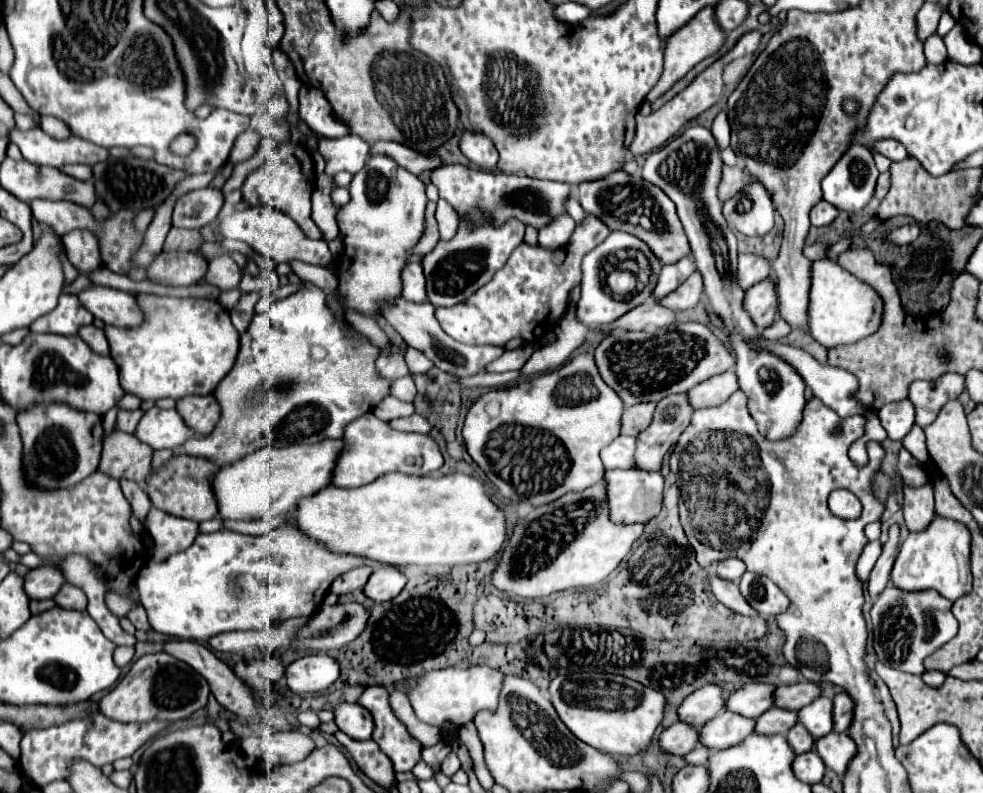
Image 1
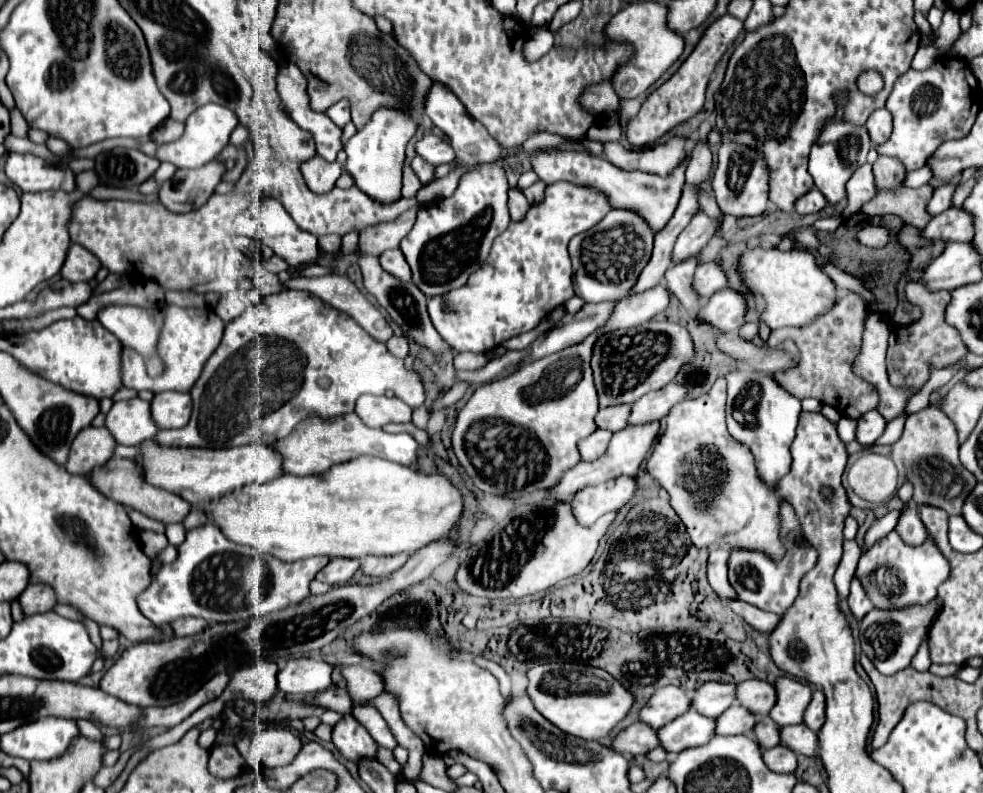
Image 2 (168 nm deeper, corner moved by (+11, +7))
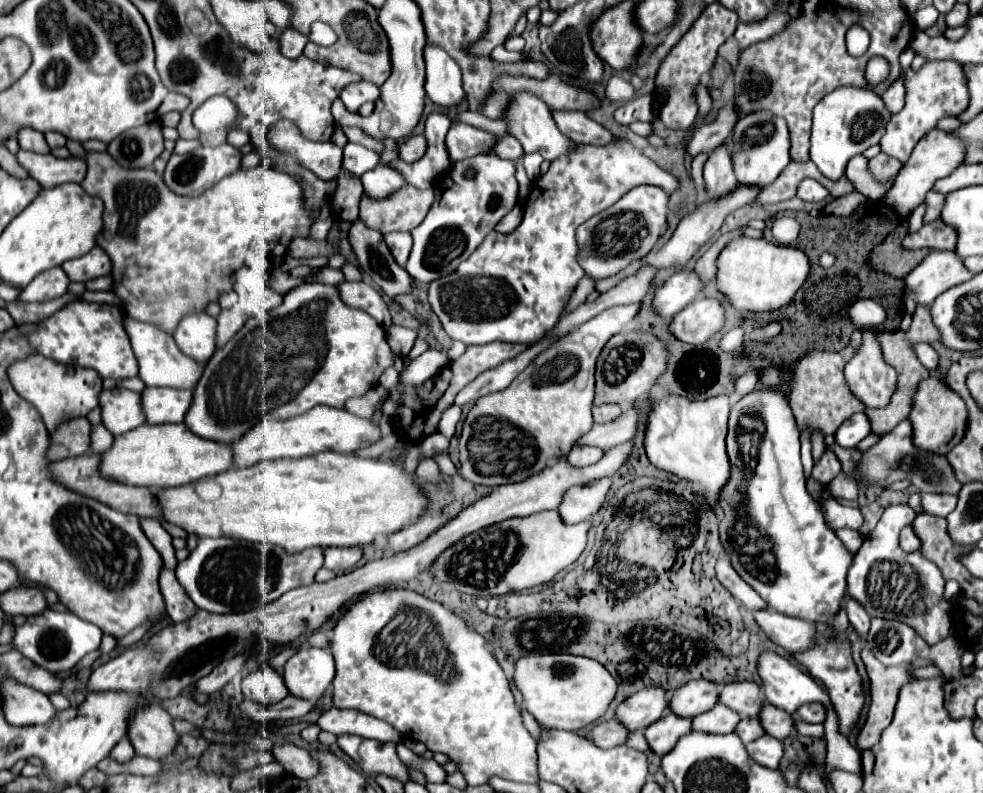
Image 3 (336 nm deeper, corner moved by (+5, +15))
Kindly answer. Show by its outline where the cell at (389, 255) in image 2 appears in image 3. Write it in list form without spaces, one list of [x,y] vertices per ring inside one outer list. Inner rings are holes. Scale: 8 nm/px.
[[[394,232],[394,234],[388,234],[386,236],[386,244],[392,252],[392,256],[396,258],[396,262],[404,268],[404,264],[408,262],[408,256],[410,256],[410,250],[412,250],[412,236],[406,232]]]

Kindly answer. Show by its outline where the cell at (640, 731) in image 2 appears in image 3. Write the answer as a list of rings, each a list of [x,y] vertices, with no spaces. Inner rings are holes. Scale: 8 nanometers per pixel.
[[[610,720],[594,726],[590,732],[590,738],[600,748],[614,748],[614,746],[622,746],[628,734],[630,734],[628,728],[624,728],[618,720]]]

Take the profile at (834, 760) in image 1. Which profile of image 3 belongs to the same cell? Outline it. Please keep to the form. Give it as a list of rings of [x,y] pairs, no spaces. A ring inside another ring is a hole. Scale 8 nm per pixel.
[[[764,702],[764,708],[760,712],[760,720],[762,720],[766,734],[770,734],[778,740],[784,740],[796,732],[796,722],[794,722],[792,714],[784,712],[768,702]]]

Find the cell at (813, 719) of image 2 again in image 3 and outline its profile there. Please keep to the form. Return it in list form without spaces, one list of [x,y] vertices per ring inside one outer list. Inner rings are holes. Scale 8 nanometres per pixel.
[[[810,702],[810,704],[804,704],[796,710],[796,714],[804,720],[804,722],[810,722],[810,724],[816,724],[816,722],[824,722],[826,720],[826,706],[820,704],[820,702]]]

